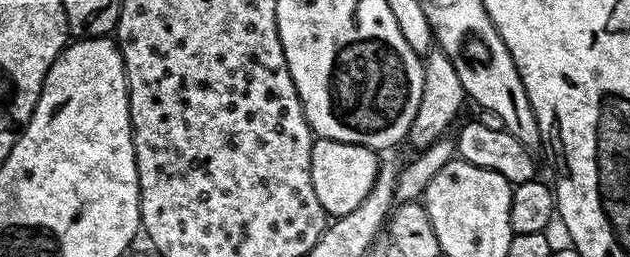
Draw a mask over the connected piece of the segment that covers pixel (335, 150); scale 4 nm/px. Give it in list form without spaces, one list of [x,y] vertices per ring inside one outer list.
[[[316,138],[311,145],[311,180],[317,201],[321,201],[328,216],[338,217],[356,211],[371,194],[380,166],[380,156],[370,147]]]

